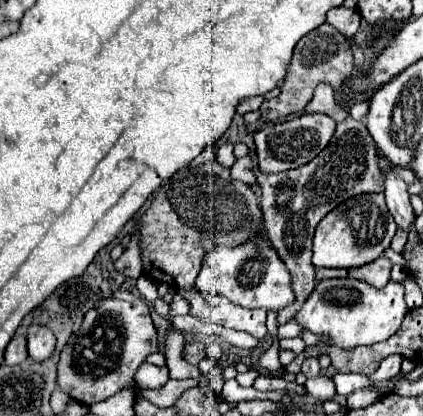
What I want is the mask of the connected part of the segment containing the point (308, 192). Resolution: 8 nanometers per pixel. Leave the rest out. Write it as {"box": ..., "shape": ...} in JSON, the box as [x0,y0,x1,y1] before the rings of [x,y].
{"box":[257,117,385,325],"shape":[[[347,117],[345,121],[337,123],[337,131],[329,145],[307,165],[281,171],[281,173],[259,173],[257,183],[261,187],[261,207],[265,211],[265,229],[273,249],[279,253],[281,261],[287,265],[293,291],[297,301],[279,311],[277,321],[283,325],[287,323],[293,313],[301,309],[309,293],[315,289],[315,267],[311,263],[311,245],[313,245],[313,231],[317,223],[337,205],[353,195],[363,193],[379,193],[385,187],[385,175],[381,173],[381,157],[377,153],[377,145],[373,137],[369,137],[367,127]]]}

